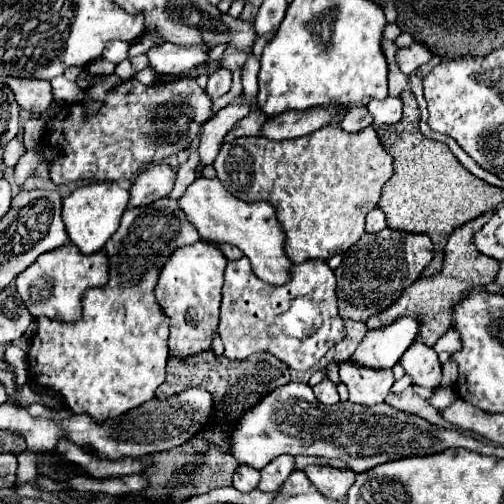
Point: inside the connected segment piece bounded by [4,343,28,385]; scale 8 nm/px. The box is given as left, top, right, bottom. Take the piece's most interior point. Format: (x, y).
(14, 355)

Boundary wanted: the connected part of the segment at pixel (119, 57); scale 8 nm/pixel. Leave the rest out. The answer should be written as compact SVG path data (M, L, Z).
M112 41L112 43L108 43L108 45L106 45L106 49L104 49L102 57L118 65L120 61L124 61L124 59L126 59L128 49L130 49L130 45L128 45L126 41Z

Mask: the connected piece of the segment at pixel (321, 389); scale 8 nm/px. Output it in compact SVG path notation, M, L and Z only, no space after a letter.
M324 379L322 383L314 385L312 391L314 391L314 395L316 395L322 403L326 403L326 405L332 405L332 403L338 403L338 401L340 401L338 391L336 391L336 385L334 385L330 379Z

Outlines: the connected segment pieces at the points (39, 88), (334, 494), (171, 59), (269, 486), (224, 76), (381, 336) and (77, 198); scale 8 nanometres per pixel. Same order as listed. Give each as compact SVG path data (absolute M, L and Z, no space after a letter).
M4 77L4 83L14 91L16 103L32 113L44 113L52 105L52 91L50 81L40 79L18 79L18 77Z
M310 465L304 469L304 473L310 479L310 483L314 483L330 499L344 499L350 485L354 483L354 473L350 469Z
M172 43L150 47L146 57L150 59L150 69L158 75L180 75L206 61L204 51L196 51L196 47L176 47Z
M280 455L280 457L272 459L272 463L262 467L262 471L260 471L262 477L260 477L258 489L262 489L262 491L278 489L288 479L292 469L294 469L294 457L292 455Z
M220 67L218 71L214 71L208 77L206 91L208 91L208 95L212 95L212 99L216 99L216 97L222 97L224 93L228 93L230 87L232 87L232 71Z
M400 317L398 323L368 331L358 349L350 355L352 363L368 369L392 369L402 353L414 343L418 319Z
M114 181L92 183L92 185L72 191L64 199L64 207L62 207L62 219L64 219L70 241L86 255L100 251L104 247L104 243L116 233L126 205L128 205L128 191L122 189Z

